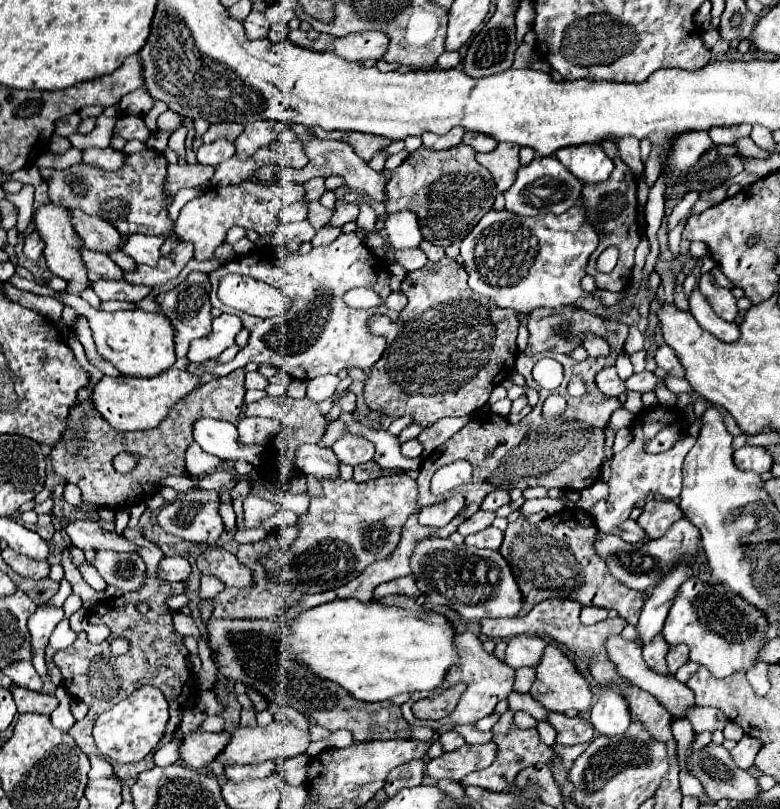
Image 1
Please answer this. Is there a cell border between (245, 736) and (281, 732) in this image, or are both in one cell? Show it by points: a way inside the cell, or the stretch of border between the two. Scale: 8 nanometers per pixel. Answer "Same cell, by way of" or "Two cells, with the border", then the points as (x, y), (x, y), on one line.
Same cell, by way of (265, 739)

